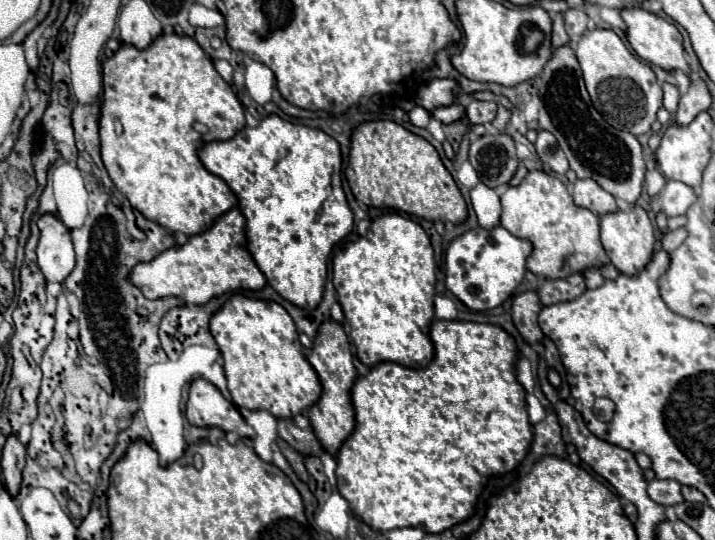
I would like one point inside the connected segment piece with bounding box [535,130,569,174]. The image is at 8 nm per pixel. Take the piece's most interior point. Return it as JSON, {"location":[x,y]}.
{"location":[546,145]}

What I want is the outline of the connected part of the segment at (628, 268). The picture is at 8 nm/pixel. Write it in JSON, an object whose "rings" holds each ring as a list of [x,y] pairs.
{"rings":[[[633,206],[631,212],[615,212],[601,216],[601,242],[611,258],[611,264],[625,276],[637,276],[649,260],[653,260],[655,246],[655,228],[641,206]]]}

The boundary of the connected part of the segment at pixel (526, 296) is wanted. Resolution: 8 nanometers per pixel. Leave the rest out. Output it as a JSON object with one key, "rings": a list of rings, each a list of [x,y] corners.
{"rings":[[[523,292],[523,294],[515,296],[515,300],[513,300],[513,312],[511,312],[513,322],[515,322],[517,330],[521,332],[523,340],[531,346],[535,346],[543,340],[543,332],[537,324],[539,310],[541,310],[541,302],[535,292]]]}

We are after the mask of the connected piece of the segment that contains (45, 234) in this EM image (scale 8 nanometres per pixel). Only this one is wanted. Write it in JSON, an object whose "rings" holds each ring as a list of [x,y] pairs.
{"rings":[[[45,214],[37,222],[41,230],[41,238],[37,244],[39,268],[47,282],[65,282],[65,276],[75,268],[75,252],[71,244],[71,234],[63,226],[63,222],[53,216]]]}

